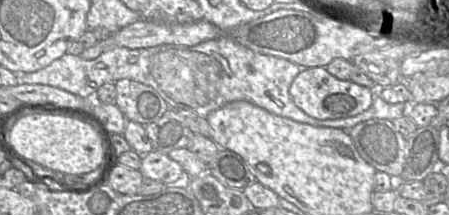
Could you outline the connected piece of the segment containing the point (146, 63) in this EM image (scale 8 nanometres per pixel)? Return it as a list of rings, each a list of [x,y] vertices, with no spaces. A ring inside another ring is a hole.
[[[222,36],[193,46],[171,43],[139,49],[115,47],[92,60],[65,53],[38,71],[20,74],[18,84],[50,85],[84,99],[92,99],[101,85],[129,79],[154,88],[171,106],[169,108],[189,110],[202,118],[207,118],[212,111],[233,101],[247,101],[269,113],[298,123],[343,130],[350,130],[369,119],[392,121],[409,116],[413,107],[419,104],[412,101],[411,93],[409,101],[396,104],[389,104],[375,96],[371,106],[356,116],[318,120],[299,109],[289,94],[295,77],[307,68],[284,58],[256,53],[230,37]]]

